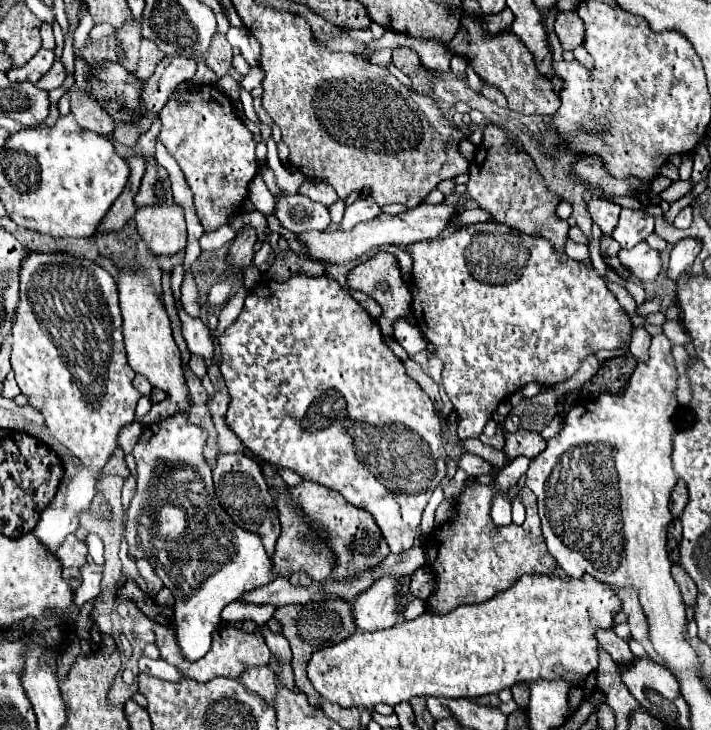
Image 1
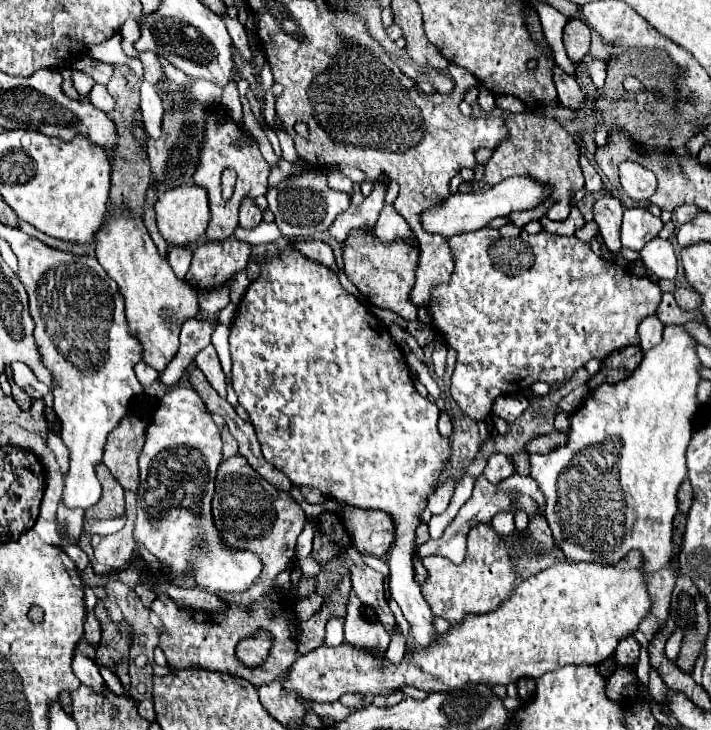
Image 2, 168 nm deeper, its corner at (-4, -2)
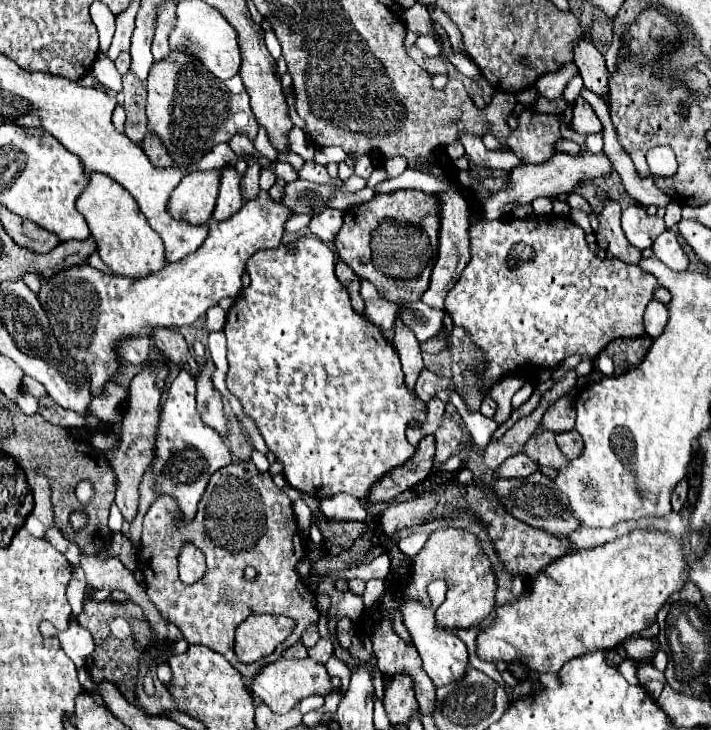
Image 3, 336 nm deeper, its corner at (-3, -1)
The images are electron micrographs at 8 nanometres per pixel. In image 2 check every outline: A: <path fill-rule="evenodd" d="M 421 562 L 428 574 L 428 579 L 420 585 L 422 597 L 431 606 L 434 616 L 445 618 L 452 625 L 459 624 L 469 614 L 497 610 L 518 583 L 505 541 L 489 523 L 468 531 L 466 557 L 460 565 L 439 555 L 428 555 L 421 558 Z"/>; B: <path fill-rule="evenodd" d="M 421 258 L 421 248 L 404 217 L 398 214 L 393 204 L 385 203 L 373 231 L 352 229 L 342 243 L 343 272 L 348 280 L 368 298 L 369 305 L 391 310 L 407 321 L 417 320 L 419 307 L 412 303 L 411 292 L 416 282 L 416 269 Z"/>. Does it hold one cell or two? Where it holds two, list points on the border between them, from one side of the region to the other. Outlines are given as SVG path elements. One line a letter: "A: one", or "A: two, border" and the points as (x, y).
A: one
B: two, border (373, 230), (384, 241), (392, 241), (397, 238), (411, 238), (415, 240)

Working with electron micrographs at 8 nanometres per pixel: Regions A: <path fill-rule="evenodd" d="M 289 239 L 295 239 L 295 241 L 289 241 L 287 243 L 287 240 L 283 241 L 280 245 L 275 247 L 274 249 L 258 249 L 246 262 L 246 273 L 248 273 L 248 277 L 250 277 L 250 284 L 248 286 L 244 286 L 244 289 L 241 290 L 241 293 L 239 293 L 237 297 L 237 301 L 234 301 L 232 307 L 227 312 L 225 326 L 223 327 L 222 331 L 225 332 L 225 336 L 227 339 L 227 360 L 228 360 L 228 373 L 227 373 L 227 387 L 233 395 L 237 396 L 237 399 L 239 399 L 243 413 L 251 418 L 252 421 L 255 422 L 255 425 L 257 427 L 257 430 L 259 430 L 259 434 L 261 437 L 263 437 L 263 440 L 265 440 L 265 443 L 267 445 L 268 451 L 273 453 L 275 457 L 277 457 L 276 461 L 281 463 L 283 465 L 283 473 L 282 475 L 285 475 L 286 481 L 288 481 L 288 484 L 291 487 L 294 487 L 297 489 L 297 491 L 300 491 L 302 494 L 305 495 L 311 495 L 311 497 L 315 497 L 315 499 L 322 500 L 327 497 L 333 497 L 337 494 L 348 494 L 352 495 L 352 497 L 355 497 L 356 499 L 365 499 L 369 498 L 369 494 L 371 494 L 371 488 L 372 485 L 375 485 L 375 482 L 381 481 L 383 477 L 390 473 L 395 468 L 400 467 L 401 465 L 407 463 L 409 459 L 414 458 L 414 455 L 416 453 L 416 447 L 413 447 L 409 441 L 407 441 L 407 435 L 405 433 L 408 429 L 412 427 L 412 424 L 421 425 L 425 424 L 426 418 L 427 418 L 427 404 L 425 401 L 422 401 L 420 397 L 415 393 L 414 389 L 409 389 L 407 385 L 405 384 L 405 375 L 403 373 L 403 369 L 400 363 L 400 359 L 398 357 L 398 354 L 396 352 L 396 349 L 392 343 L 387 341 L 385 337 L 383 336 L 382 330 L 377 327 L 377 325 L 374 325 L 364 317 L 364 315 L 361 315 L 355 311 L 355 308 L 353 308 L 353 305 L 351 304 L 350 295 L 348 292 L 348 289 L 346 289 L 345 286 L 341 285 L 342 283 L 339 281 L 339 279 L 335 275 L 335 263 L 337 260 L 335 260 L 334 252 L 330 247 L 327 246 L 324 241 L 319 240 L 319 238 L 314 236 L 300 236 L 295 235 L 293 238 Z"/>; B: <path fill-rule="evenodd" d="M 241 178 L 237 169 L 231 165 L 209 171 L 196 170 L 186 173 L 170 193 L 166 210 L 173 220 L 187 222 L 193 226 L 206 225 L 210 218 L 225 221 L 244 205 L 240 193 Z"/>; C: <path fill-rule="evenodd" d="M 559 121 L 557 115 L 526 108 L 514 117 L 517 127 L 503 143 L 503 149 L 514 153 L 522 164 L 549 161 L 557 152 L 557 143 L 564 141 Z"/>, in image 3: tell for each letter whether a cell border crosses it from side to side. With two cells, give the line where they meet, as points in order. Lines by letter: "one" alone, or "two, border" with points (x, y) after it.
A: one
B: two, border (219, 169), (218, 191), (211, 214), (212, 217)
C: one

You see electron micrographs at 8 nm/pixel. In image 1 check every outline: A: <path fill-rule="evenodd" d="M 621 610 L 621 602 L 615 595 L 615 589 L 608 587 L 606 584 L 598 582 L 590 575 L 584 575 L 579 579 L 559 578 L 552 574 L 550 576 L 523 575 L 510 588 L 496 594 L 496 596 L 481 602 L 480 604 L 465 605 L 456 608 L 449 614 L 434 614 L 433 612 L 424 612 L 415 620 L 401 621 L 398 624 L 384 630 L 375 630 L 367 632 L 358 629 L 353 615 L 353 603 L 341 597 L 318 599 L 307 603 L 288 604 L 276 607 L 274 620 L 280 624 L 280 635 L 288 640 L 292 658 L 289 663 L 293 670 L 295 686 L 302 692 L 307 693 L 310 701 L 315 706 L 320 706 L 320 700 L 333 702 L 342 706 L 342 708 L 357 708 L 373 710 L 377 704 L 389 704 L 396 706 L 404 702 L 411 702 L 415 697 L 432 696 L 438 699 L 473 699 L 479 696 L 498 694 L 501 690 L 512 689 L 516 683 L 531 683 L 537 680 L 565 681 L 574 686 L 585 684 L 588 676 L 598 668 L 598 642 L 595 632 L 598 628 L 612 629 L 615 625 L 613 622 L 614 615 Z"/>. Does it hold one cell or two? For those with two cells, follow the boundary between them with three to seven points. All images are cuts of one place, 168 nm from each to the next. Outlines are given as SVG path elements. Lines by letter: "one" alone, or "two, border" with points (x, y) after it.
A: two, border (359, 630), (333, 645), (317, 649), (311, 655), (307, 663), (306, 674), (320, 699)

